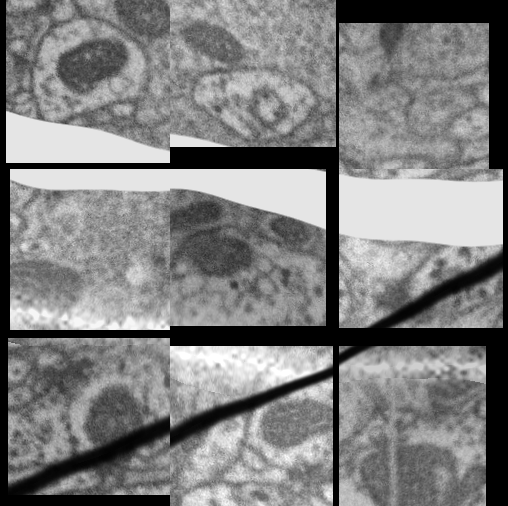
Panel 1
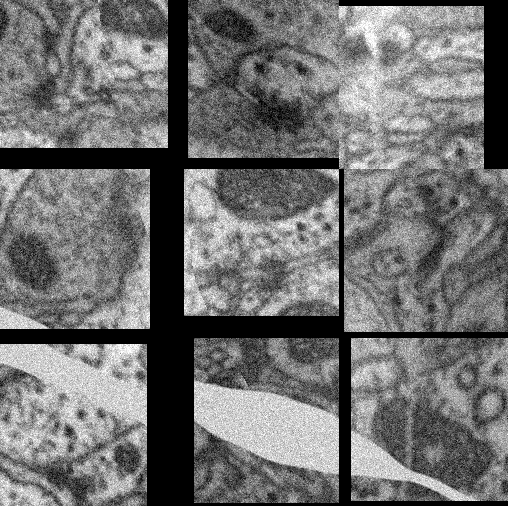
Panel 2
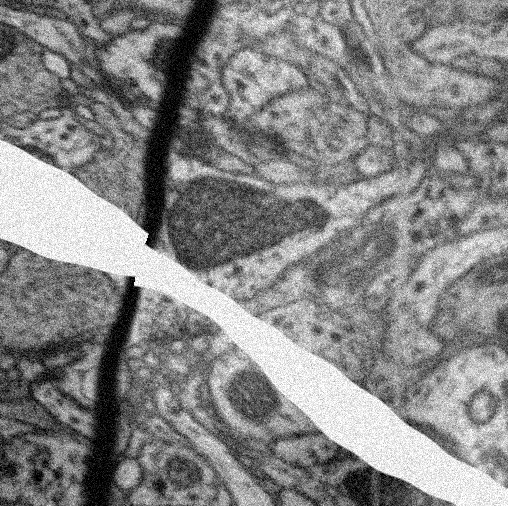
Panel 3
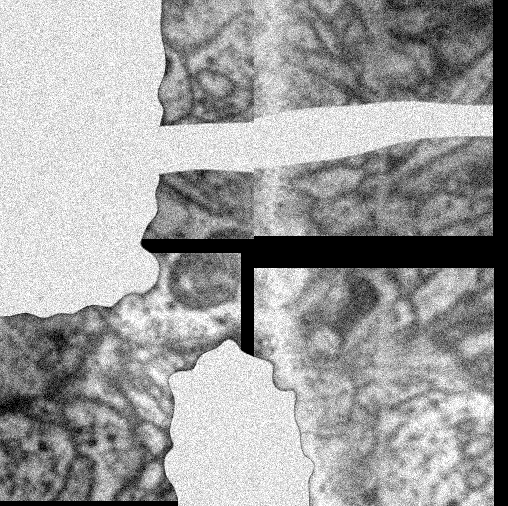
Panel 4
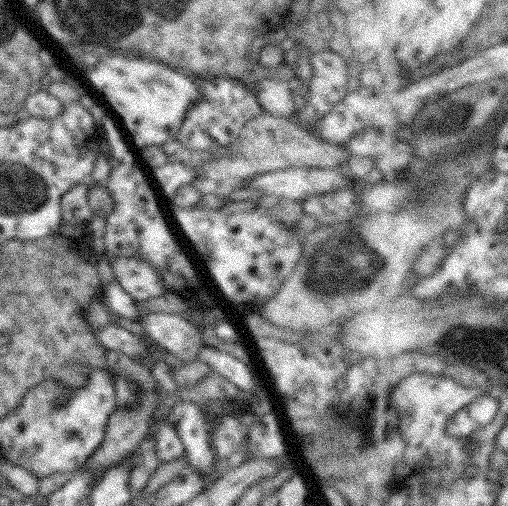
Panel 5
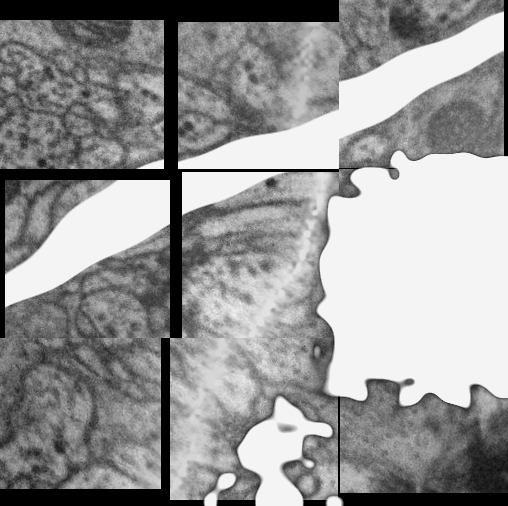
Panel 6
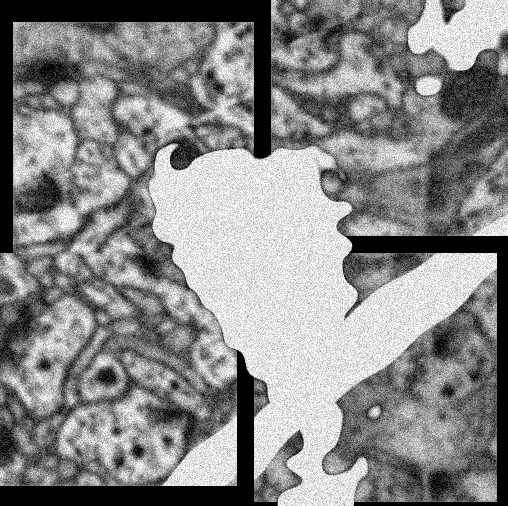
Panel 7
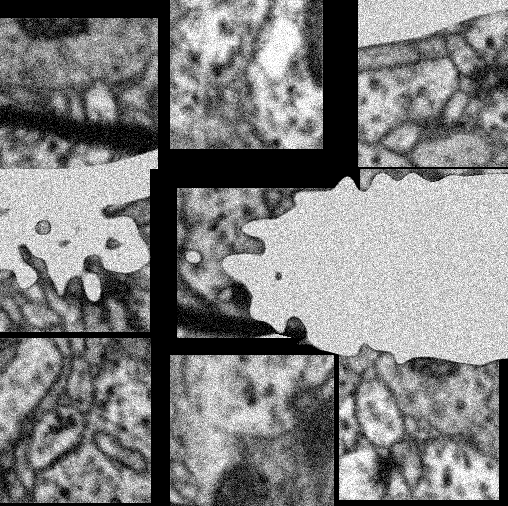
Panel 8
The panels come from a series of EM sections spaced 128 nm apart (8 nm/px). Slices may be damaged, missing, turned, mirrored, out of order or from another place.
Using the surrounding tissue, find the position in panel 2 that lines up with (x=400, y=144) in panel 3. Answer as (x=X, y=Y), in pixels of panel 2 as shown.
(x=377, y=143)

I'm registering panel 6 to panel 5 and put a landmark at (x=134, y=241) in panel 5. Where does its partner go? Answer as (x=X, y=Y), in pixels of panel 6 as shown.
(x=120, y=288)

